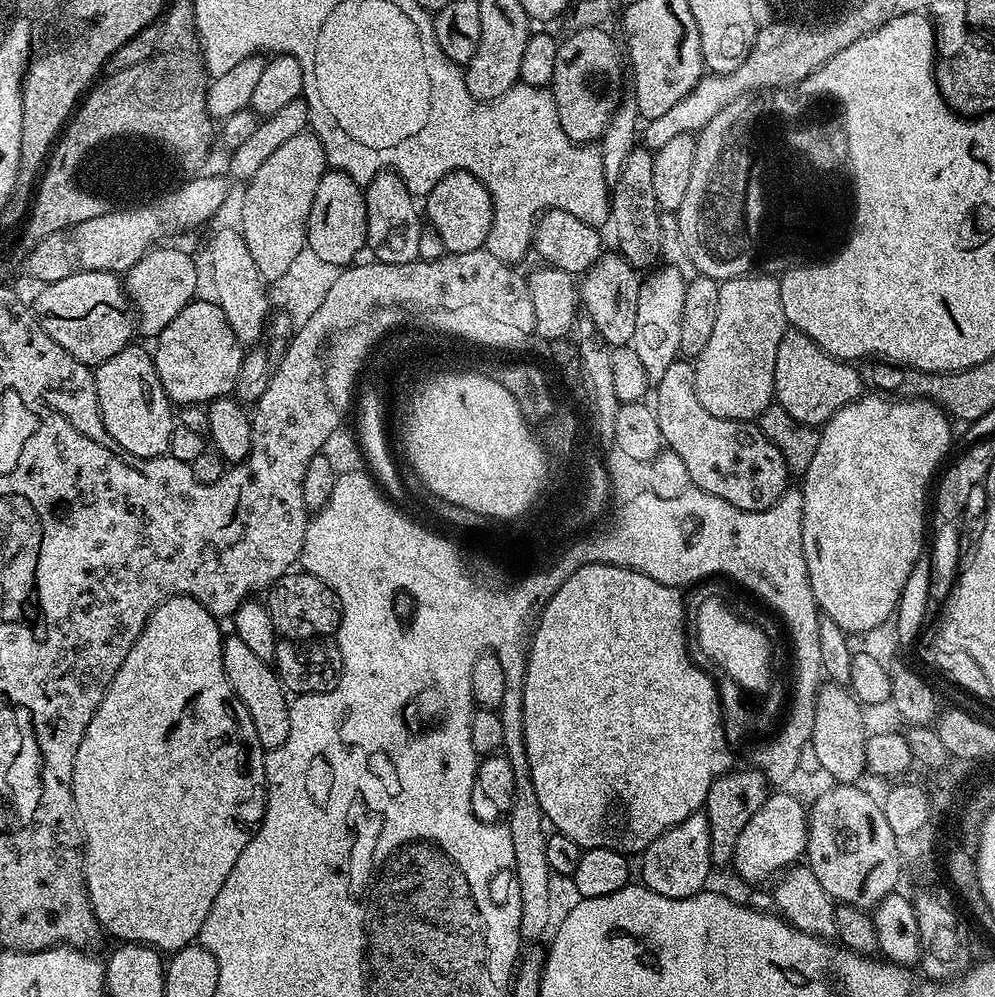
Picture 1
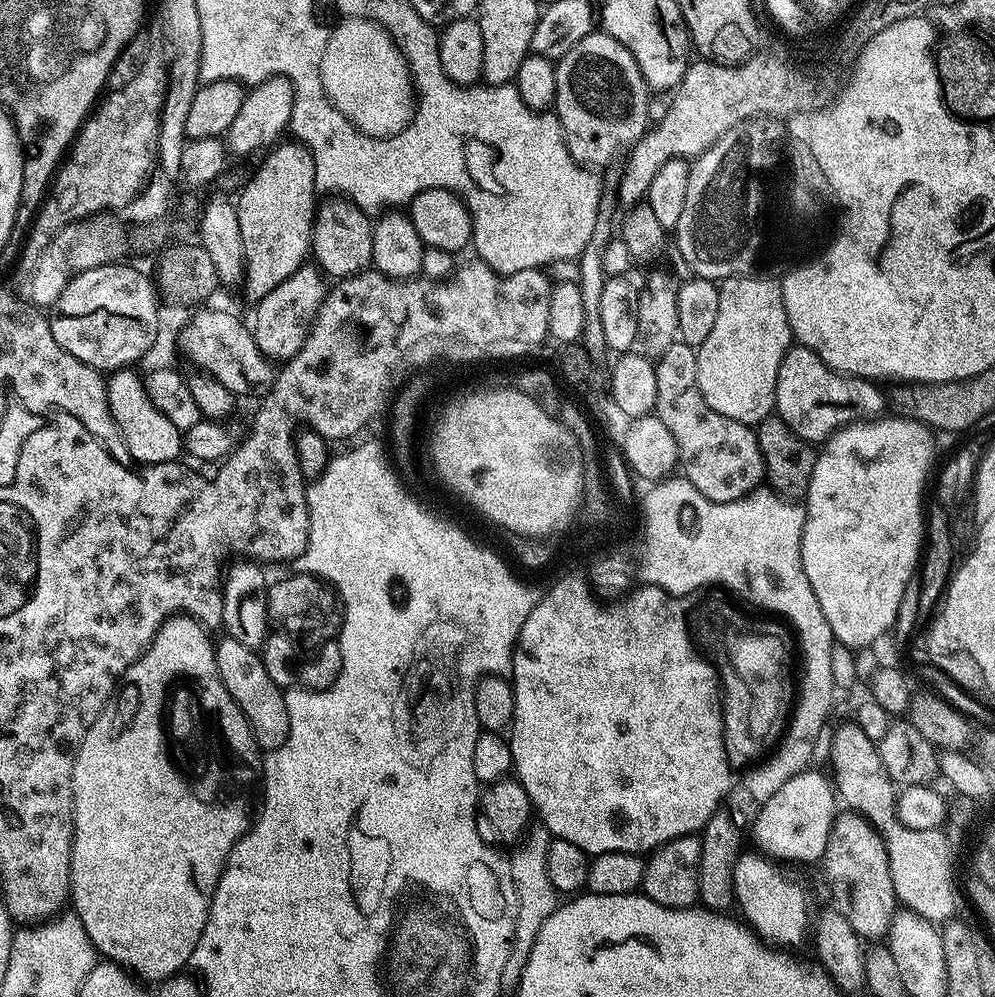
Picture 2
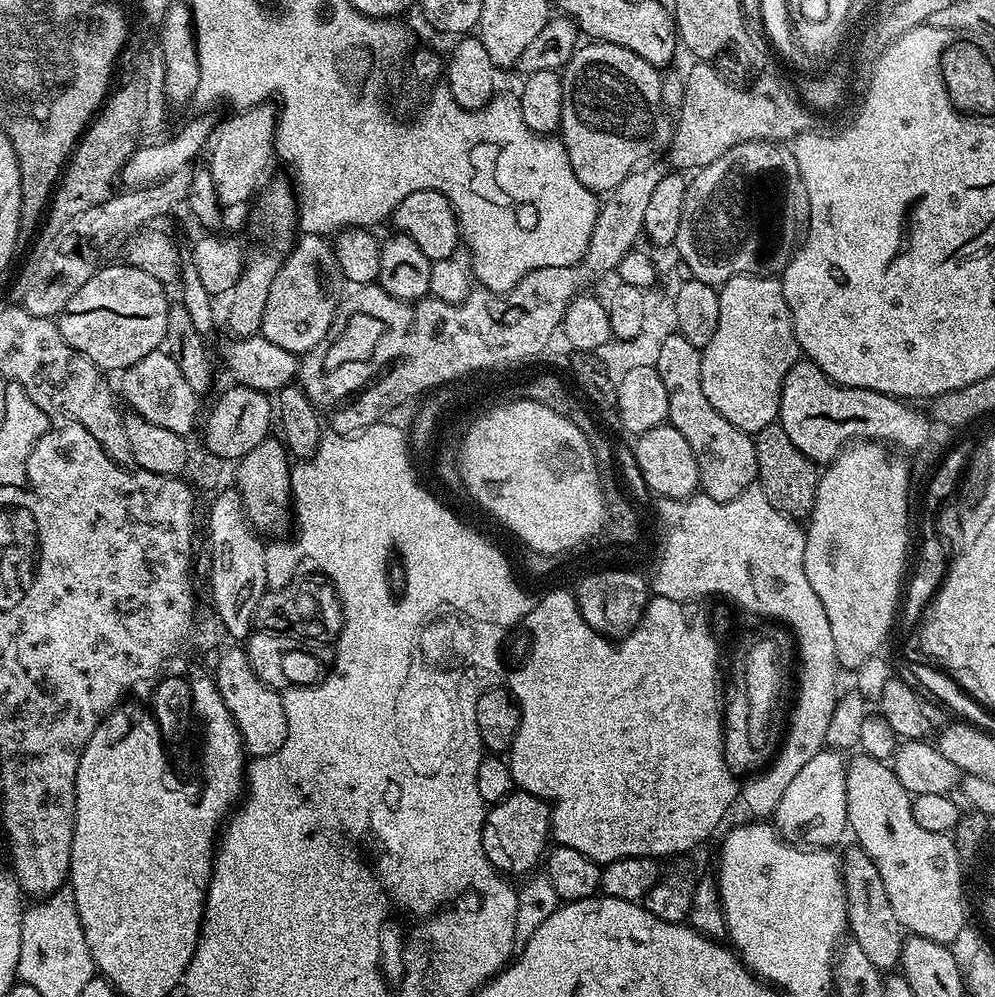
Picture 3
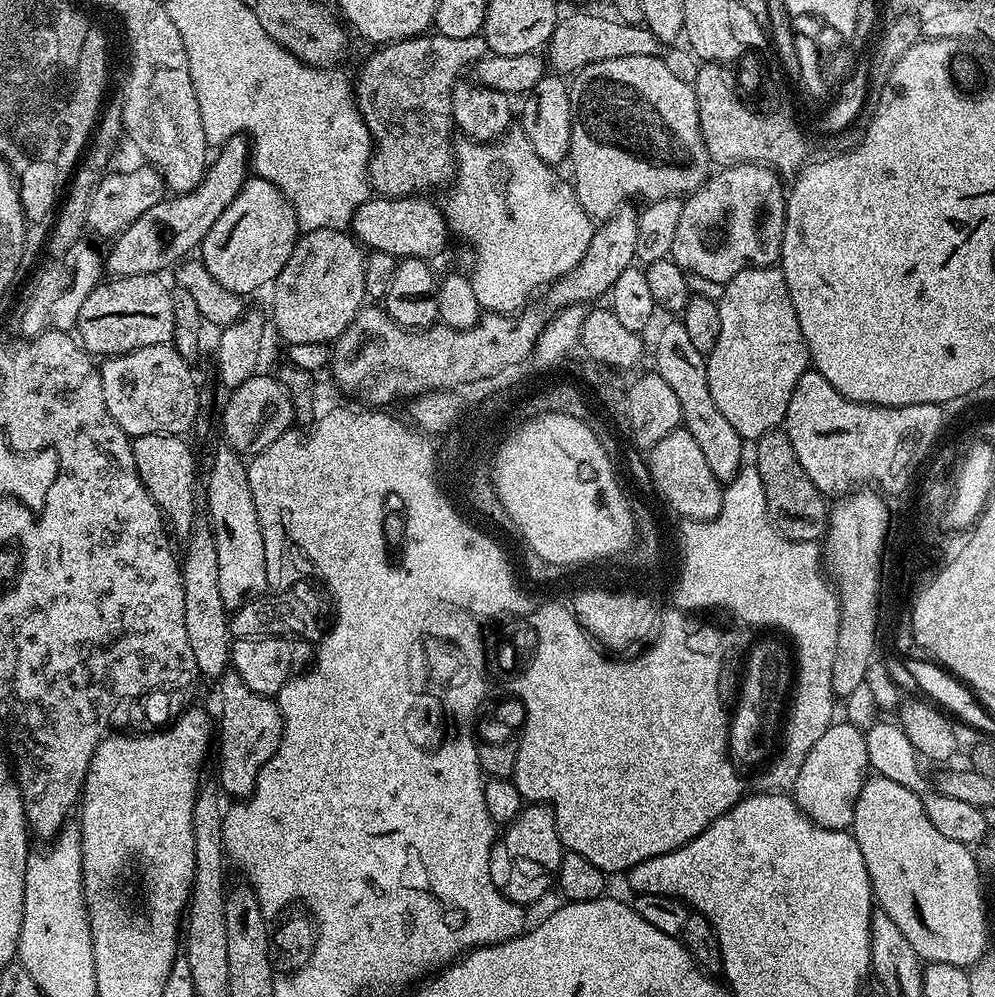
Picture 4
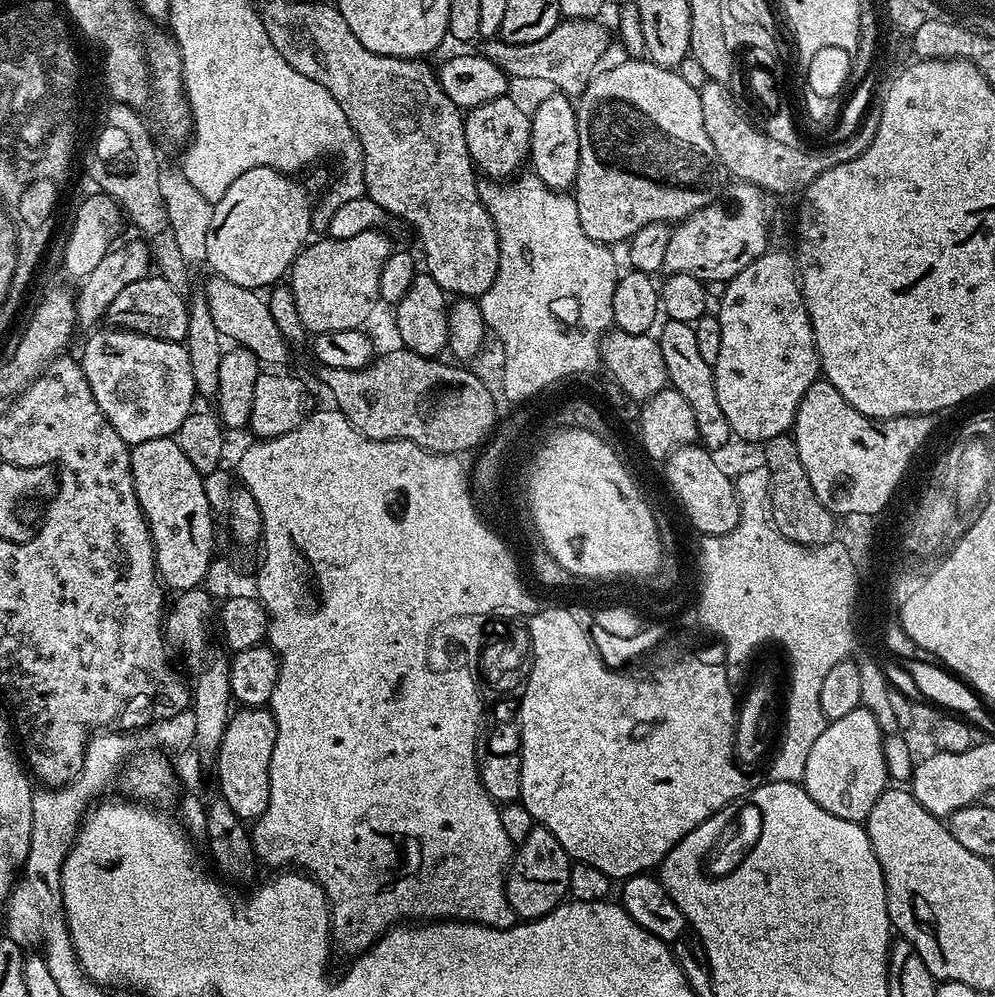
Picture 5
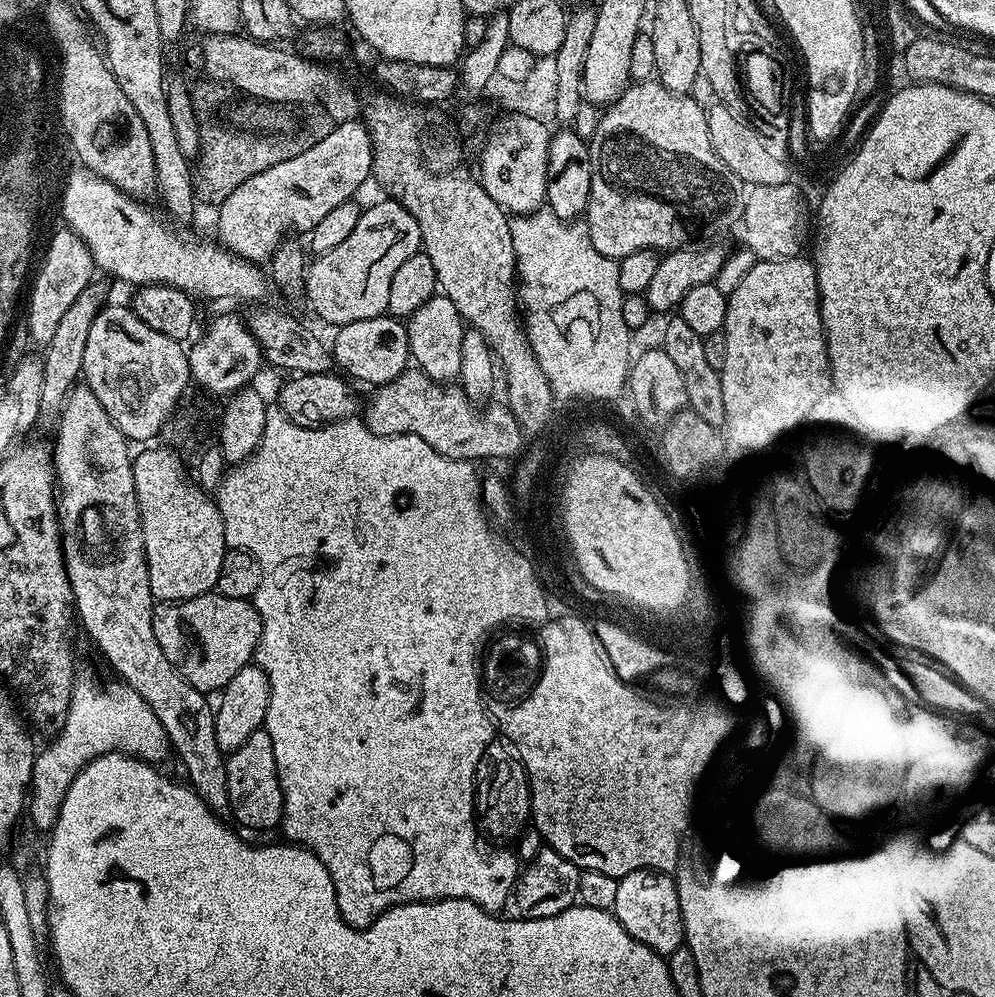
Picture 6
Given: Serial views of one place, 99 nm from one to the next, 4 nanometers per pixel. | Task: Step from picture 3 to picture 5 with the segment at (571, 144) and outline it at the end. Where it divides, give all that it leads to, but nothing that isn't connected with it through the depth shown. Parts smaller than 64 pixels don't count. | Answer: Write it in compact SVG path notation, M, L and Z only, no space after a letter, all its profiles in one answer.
M624 58L621 64L613 68L605 67L597 71L593 76L590 86L578 98L576 104L576 117L578 118L578 174L574 185L574 195L578 206L578 222L582 222L582 230L586 230L586 238L590 238L595 244L605 246L623 245L632 239L632 236L642 226L651 224L675 225L677 222L693 216L696 212L715 204L721 195L720 176L722 177L722 165L716 157L714 142L710 142L710 134L706 134L706 126L702 122L702 98L699 88L690 86L679 71L658 66L647 58Z

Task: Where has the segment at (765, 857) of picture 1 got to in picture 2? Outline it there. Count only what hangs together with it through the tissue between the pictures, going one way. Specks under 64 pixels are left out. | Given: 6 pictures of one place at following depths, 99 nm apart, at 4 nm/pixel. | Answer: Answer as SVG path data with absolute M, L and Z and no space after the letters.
M820 770L800 772L790 778L790 782L786 782L786 786L782 786L782 790L774 794L774 798L759 805L760 813L752 824L750 840L761 848L757 849L765 857L776 862L797 860L800 864L808 864L811 860L823 861L832 823L838 815L838 800L829 777L824 777L822 773L824 772Z

